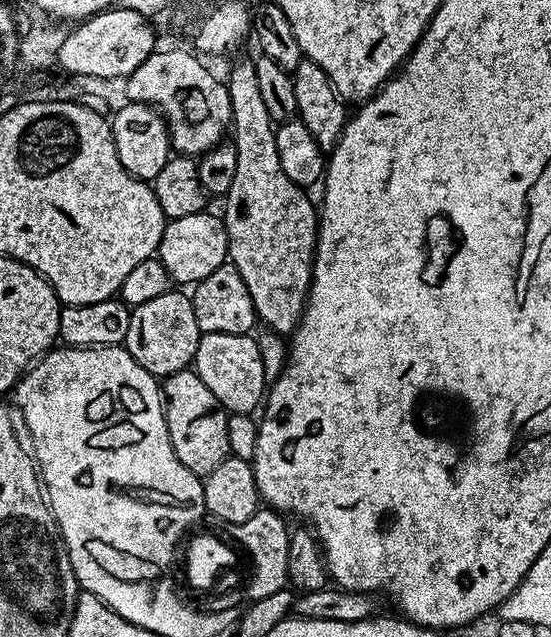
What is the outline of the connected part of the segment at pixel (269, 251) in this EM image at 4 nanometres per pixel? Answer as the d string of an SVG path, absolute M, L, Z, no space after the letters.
M254 60L235 61L225 84L232 101L229 133L235 136L233 144L237 155L233 187L225 194L221 210L223 225L227 228L227 255L241 279L245 279L245 287L249 287L256 318L262 324L264 321L268 330L290 335L303 318L307 293L311 289L311 268L319 234L317 205L307 198L308 190L304 186L293 183L293 179L281 171L275 138L277 125L261 100Z

